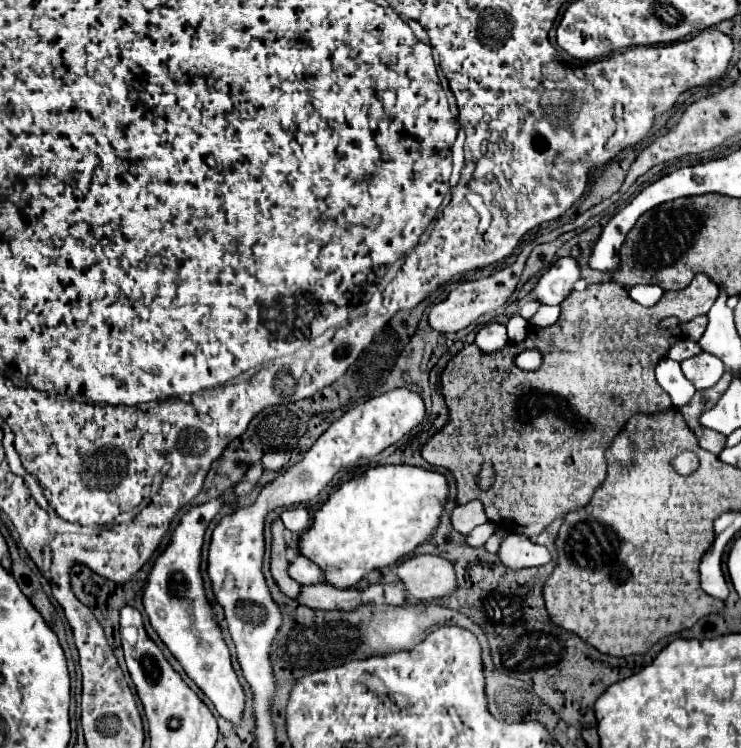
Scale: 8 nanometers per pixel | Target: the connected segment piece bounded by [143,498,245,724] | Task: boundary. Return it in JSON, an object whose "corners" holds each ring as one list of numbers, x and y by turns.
{"corners":[[223,498,209,500,205,504,193,506,183,514,179,526,173,530,169,546,157,556,143,590,143,606,149,616,153,630,159,634,161,642,179,660,187,676,205,692,205,696,215,704,217,712,233,722,241,722,241,712,245,706,245,694,231,666,229,650,221,638,221,630,215,622,213,610,203,592,203,578,199,574,203,534,219,512]]}

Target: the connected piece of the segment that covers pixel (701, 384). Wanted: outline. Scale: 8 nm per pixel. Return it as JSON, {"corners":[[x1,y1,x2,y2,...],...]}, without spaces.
{"corners":[[703,352,699,356,683,360,681,370,685,378,695,386,695,390,707,390,723,376,723,362,717,356]]}

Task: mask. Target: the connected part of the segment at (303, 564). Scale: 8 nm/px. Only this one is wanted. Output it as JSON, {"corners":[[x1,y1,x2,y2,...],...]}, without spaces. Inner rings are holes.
{"corners":[[295,556,293,562,289,564,289,576,299,582,299,584,313,584,313,582,323,582,321,570,313,562,309,562,305,556]]}

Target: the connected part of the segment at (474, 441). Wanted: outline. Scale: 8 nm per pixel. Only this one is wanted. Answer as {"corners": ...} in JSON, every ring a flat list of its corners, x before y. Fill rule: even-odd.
{"corners":[[697,274,685,290,665,292,665,298,661,298,661,302,653,308,645,308,631,300,627,290,615,286,615,282,589,284,583,292,571,292,561,302,561,318,553,326,529,326,523,342,509,342,503,350,491,354,483,354,475,344,465,346,441,372,441,394,449,408,449,420,443,430,423,444,421,456,431,466,445,468,455,476,457,504,467,504,477,498,483,502,489,522,497,526,501,524,507,530,535,540,555,518,561,518,569,510,581,508,591,500,593,492,603,484,607,474,603,458,605,444,615,438,627,418,635,414,659,414,673,406,669,396,661,390,661,386,657,386,655,366,667,354,669,346,683,338,681,324,707,314,717,296,719,288,703,274],[669,316,675,316,679,326,659,328,659,322],[529,348,541,352,543,364,537,370,527,372,515,366,515,354],[611,396,623,396,625,402,615,404],[523,412,529,414,525,420,519,418],[541,412,549,412,547,416,551,418,541,424,549,424,551,428,539,430,533,426,533,416,545,416],[483,460,491,460,497,472,497,480,489,492,481,492,475,484]]}

